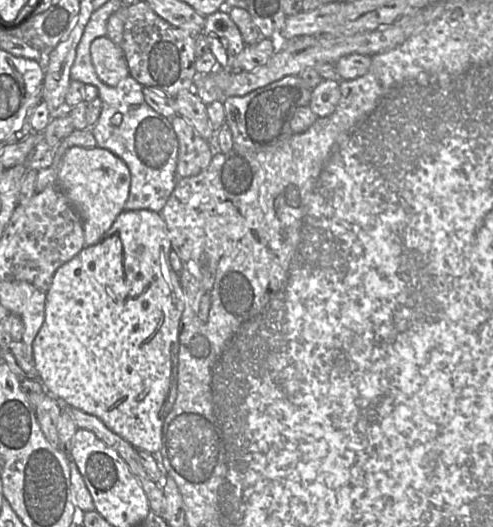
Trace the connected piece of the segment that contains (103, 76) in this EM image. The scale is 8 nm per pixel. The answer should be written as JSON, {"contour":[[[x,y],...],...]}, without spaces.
{"contour":[[[108,37],[95,39],[91,43],[90,54],[96,74],[105,85],[115,87],[129,75],[121,47],[114,44]]]}

